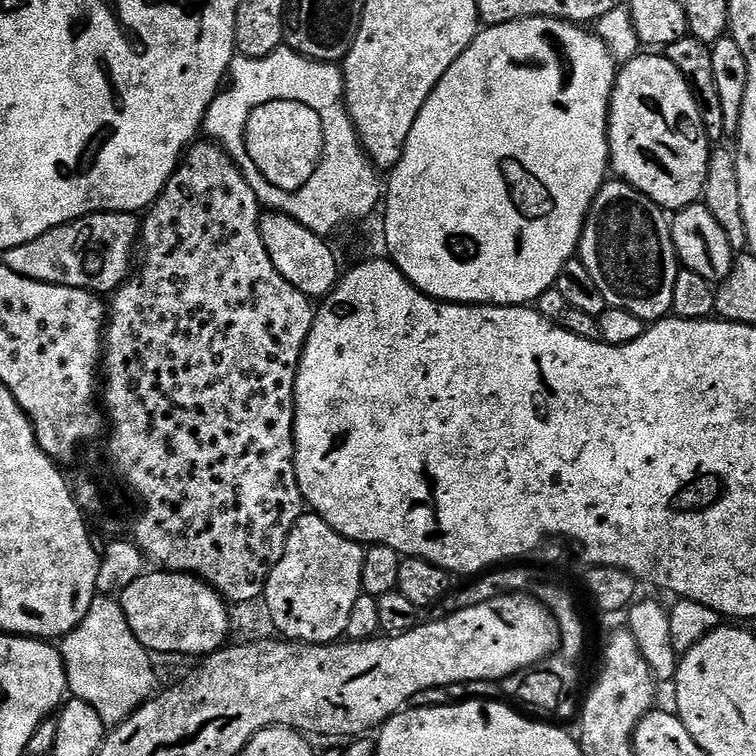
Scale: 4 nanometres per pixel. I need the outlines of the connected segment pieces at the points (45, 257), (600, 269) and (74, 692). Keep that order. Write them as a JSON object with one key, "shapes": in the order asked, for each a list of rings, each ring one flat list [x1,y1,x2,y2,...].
{"shapes":[[[93,212,90,216,58,226,30,242,22,242,22,246,14,246,9,252,3,253,2,262,7,268,14,270,14,274,22,274,22,278,58,286,85,288,87,292,97,294,111,294,129,279,128,271,131,268,133,271,132,255,135,252,137,255,138,252,141,227,141,217,131,212]],[[605,179,598,190,580,235,578,259,590,270,610,308,630,310,646,322,663,320,672,312,674,282,682,265,674,250,669,217,625,180]],[[104,594,97,595,86,618,82,618,80,625,63,637,59,650,64,658,64,669,68,675,69,693,77,700,90,702,90,706,98,710,98,718,102,718,106,726,121,724,127,716,131,716,137,708,144,705,147,700,151,700,157,691,158,677,156,669,152,667,152,657,148,649,138,642,134,630,130,630,130,622,126,622,126,614,119,599,112,597,111,600]]]}

